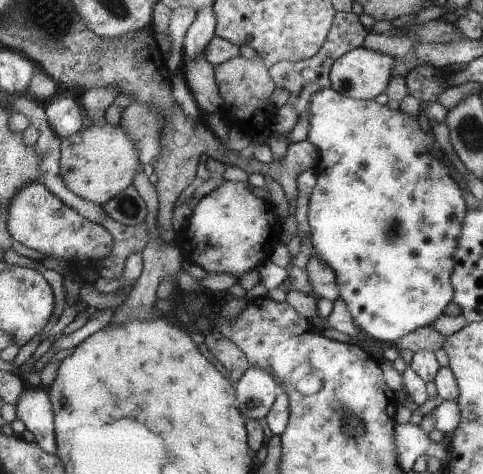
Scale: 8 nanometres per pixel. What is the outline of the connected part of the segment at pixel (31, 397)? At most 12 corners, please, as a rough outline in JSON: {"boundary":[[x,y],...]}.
{"boundary":[[26,386],[17,417],[47,452],[58,454],[49,388]]}

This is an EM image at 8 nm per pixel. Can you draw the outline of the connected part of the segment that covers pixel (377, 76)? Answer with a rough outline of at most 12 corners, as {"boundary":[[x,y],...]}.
{"boundary":[[361,46],[338,58],[332,87],[373,100],[399,58]]}

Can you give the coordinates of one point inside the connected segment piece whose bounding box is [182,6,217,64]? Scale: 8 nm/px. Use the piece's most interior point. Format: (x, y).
(201, 32)

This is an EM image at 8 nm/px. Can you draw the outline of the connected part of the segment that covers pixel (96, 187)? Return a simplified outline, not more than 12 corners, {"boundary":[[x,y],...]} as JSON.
{"boundary":[[121,123],[62,138],[67,188],[104,205],[133,185],[139,146]]}

